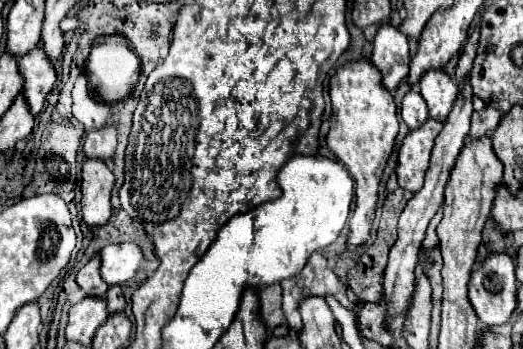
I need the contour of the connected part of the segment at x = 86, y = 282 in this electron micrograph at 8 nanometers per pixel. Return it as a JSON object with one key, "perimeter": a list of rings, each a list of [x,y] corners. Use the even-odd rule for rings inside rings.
{"perimeter":[[[95,254],[77,274],[77,284],[91,296],[103,296],[109,290],[109,284],[101,278],[101,256]]]}

